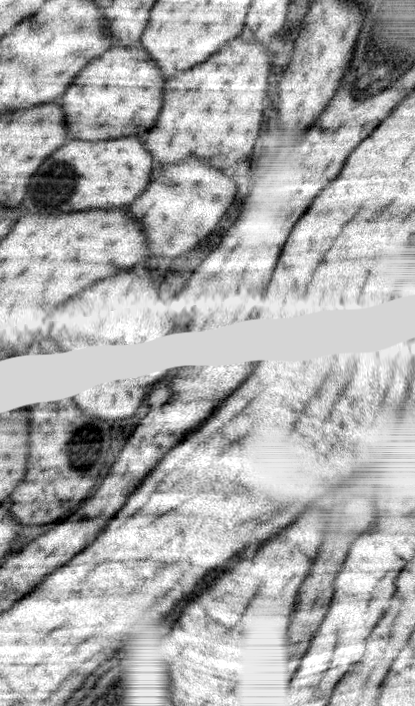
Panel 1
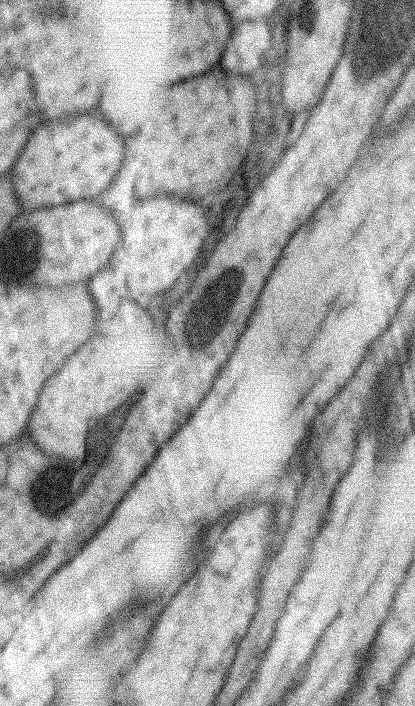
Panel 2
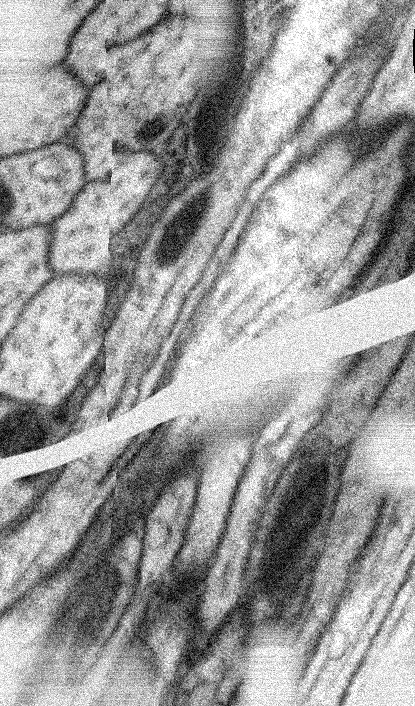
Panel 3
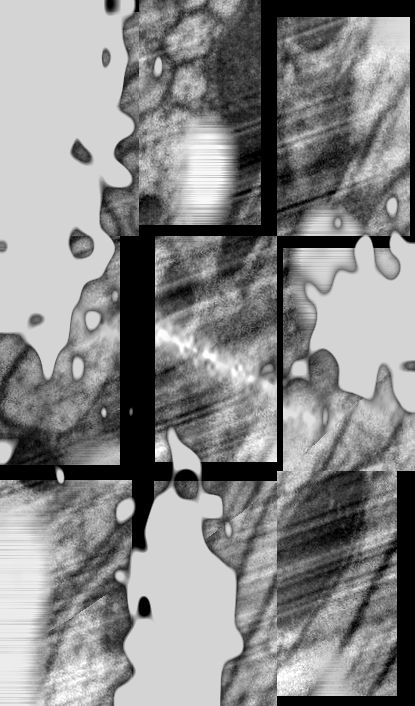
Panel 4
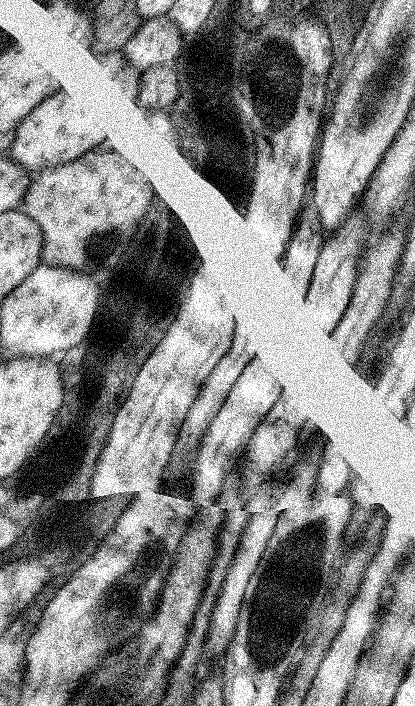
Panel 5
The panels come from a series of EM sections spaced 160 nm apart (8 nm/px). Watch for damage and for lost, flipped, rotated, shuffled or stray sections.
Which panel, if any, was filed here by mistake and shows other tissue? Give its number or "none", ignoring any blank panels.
none

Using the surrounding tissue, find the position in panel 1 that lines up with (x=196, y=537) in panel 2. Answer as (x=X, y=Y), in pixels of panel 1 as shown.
(x=205, y=560)

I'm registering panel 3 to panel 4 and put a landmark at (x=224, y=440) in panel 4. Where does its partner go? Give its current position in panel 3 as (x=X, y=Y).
(x=179, y=372)

